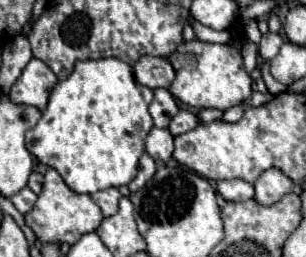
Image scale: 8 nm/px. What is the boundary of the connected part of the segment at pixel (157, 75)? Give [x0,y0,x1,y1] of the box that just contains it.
[133,55,175,89]

